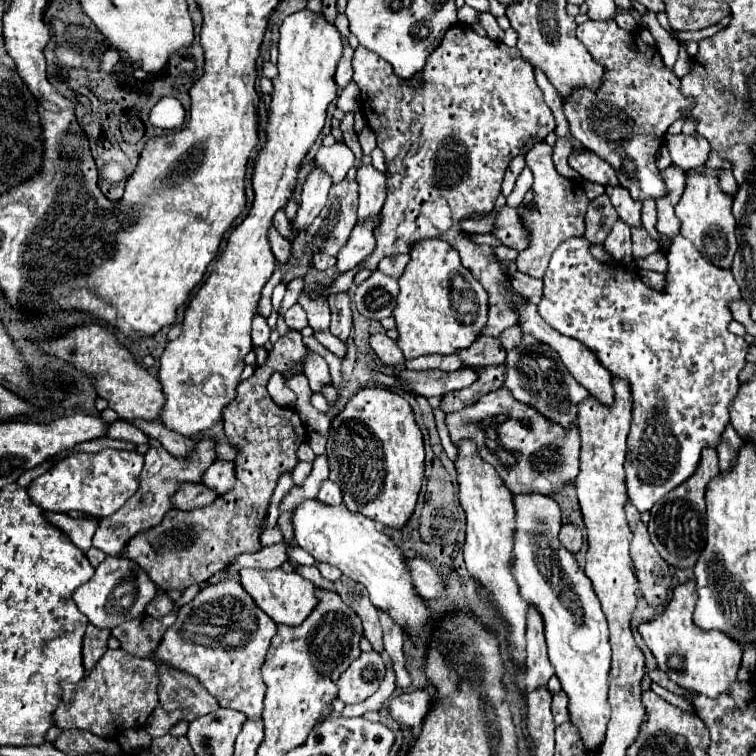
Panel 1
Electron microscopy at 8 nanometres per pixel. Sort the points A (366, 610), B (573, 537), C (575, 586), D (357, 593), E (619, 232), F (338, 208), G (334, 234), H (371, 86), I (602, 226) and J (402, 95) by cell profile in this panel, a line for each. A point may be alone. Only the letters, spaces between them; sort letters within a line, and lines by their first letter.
A D
B
C
E
F G
H J
I

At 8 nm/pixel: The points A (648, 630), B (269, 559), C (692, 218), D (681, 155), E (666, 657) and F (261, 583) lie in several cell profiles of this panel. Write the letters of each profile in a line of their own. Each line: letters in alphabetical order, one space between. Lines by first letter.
A E
B
C
D
F

